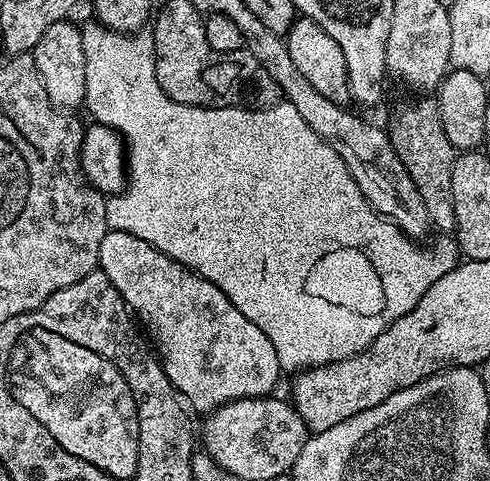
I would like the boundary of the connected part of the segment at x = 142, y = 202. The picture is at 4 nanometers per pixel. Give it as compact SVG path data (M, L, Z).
M90 22L91 24L83 24L81 28L81 46L85 46L85 98L83 104L87 112L92 117L94 123L103 124L106 128L111 128L118 132L125 145L125 173L127 172L127 189L113 195L107 201L107 227L112 232L124 232L125 234L133 234L137 238L141 238L145 242L149 242L149 246L153 246L157 250L161 250L169 258L173 258L177 263L197 273L201 278L205 278L209 282L213 282L213 286L217 286L217 290L221 290L221 294L225 294L225 298L229 298L229 302L233 302L233 306L237 306L237 310L241 310L241 314L245 314L245 318L249 318L249 322L253 322L253 326L257 326L257 330L261 330L261 334L265 334L265 338L269 338L269 342L273 342L273 350L277 350L277 358L279 359L279 367L284 373L298 373L300 370L308 368L319 368L323 364L332 364L338 360L349 358L353 354L357 354L361 350L365 350L377 338L377 334L381 334L393 322L397 322L397 318L401 318L405 314L409 314L409 310L413 310L413 306L417 306L417 302L421 298L421 294L425 294L425 290L429 290L429 286L433 286L433 282L437 282L437 278L444 276L449 270L453 270L457 263L457 245L450 235L443 234L438 237L439 241L432 246L431 252L427 248L418 248L416 241L412 237L406 236L398 226L391 220L384 220L379 213L373 210L373 206L369 206L369 202L365 198L365 194L361 194L361 190L357 186L357 182L353 182L353 174L349 174L349 166L345 166L345 162L341 162L341 154L337 154L337 150L333 150L333 146L329 146L329 142L322 140L317 134L313 134L313 130L309 130L309 126L305 122L305 118L301 118L301 114L297 114L297 106L286 102L271 104L267 108L249 108L246 106L236 106L233 108L198 108L197 106L189 106L181 102L173 102L173 98L169 98L162 90L157 82L157 74L155 73L155 43L147 34L124 34L122 32L114 32L112 28L107 28L104 24L98 22Z

